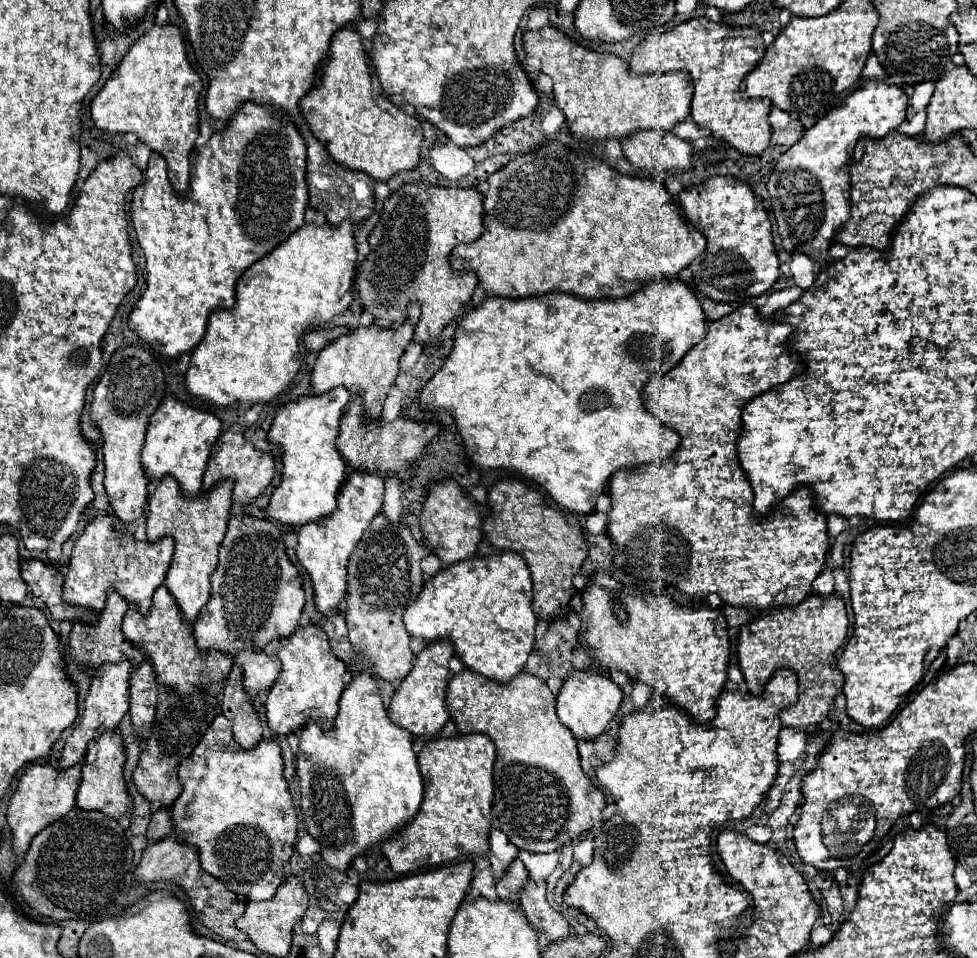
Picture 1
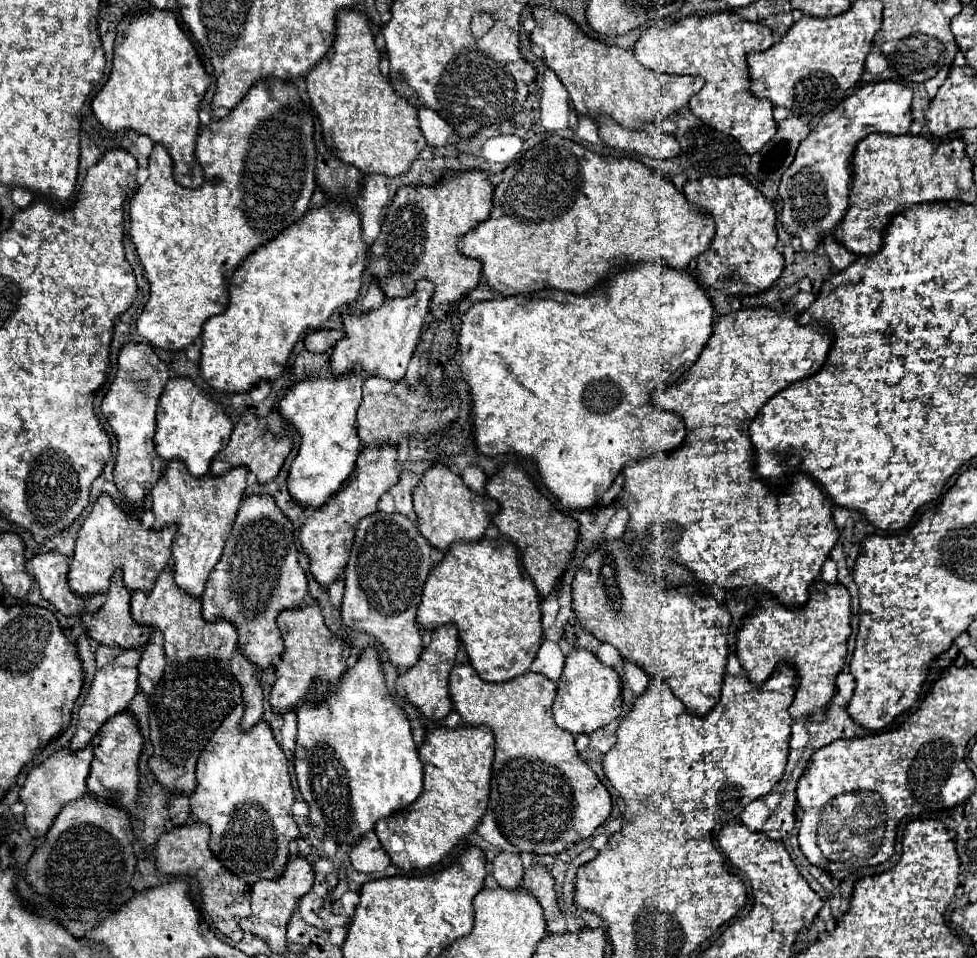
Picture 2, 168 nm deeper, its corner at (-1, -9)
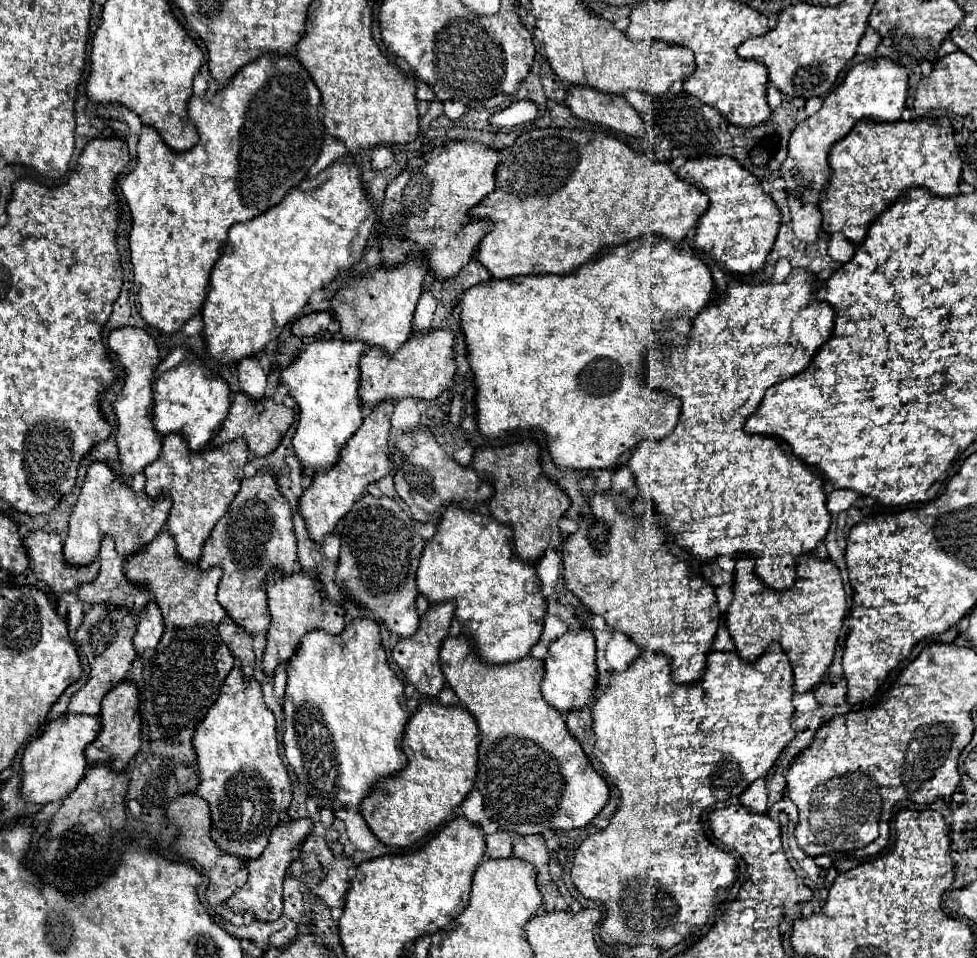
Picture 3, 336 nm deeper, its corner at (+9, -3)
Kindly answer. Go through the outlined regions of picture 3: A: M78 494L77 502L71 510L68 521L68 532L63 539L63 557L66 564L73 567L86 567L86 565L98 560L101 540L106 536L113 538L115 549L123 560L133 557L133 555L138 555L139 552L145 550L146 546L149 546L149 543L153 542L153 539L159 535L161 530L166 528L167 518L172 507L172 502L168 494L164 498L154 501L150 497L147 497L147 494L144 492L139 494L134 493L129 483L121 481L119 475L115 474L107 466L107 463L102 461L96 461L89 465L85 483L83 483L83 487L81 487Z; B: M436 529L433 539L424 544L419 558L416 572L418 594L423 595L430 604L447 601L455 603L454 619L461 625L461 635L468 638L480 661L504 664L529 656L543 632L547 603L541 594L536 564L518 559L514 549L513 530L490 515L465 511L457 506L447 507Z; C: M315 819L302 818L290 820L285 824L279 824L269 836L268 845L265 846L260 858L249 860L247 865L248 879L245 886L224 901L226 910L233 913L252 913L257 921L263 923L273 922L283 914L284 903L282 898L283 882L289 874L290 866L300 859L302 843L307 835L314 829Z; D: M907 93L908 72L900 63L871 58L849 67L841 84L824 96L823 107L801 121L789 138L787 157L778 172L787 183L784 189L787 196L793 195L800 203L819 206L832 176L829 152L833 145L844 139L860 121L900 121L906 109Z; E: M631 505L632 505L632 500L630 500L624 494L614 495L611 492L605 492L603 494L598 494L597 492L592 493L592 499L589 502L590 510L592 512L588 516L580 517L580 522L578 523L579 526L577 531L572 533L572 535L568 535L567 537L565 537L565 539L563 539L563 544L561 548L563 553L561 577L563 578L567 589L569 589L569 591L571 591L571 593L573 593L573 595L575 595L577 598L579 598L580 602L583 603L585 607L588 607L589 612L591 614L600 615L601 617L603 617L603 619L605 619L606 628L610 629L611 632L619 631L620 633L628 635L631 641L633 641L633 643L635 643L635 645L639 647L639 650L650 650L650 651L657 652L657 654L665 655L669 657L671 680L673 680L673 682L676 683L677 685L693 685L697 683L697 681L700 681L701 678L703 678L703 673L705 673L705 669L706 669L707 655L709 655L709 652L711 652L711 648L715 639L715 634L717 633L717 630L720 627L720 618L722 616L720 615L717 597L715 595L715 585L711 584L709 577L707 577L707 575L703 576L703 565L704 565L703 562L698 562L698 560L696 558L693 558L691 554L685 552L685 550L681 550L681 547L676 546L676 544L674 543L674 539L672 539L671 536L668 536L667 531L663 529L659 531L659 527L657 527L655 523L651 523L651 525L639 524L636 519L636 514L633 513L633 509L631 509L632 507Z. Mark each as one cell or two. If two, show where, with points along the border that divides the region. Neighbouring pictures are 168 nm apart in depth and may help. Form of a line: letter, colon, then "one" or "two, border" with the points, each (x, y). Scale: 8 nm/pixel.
A: one
B: one
C: one
D: one
E: one

